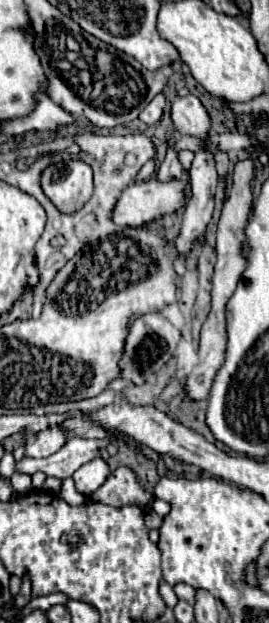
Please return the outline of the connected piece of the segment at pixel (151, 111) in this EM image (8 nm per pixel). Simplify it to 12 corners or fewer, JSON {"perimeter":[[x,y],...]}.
{"perimeter":[[158,94],[138,118],[150,126],[160,120],[164,96]]}

